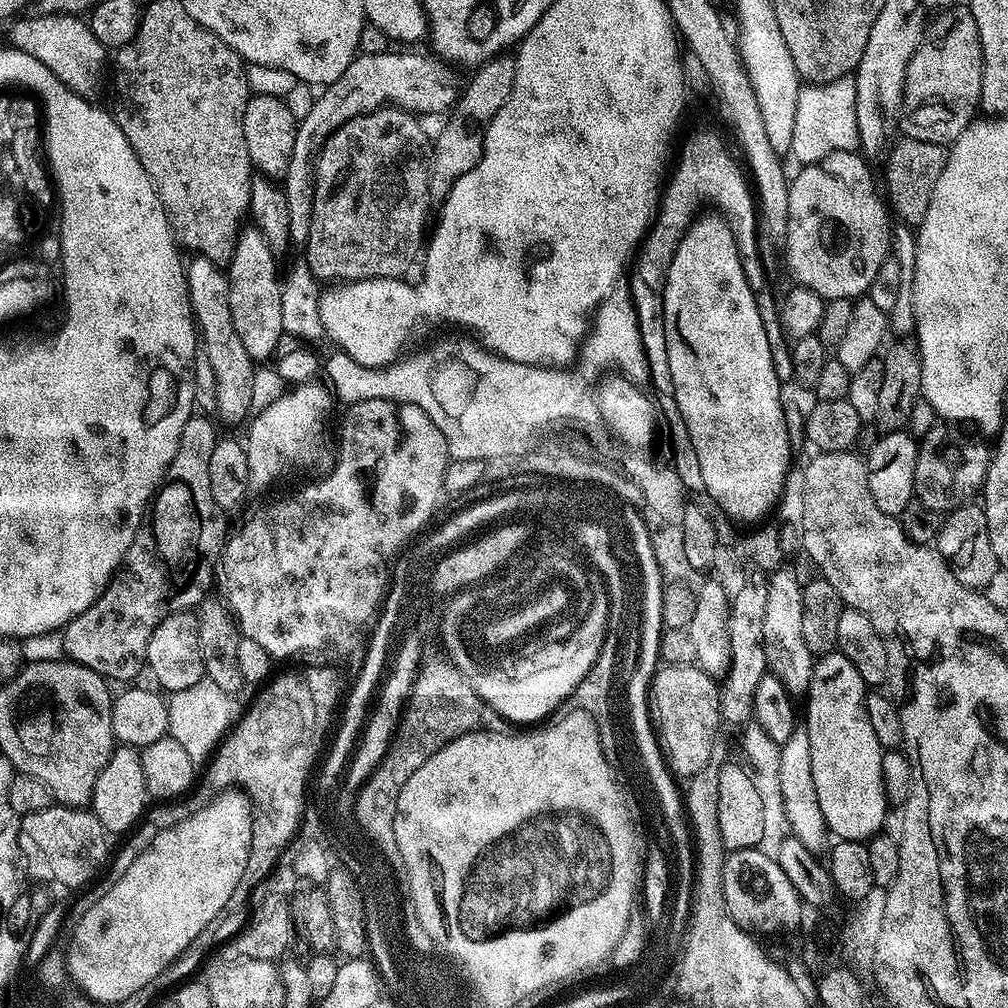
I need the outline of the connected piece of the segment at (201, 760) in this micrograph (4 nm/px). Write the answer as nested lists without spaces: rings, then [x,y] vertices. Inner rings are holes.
[[[210,679],[199,680],[194,686],[186,686],[186,690],[178,690],[167,697],[168,701],[168,735],[173,736],[190,754],[197,764],[203,765],[215,753],[219,743],[228,735],[237,719],[236,704],[233,693],[222,690]]]

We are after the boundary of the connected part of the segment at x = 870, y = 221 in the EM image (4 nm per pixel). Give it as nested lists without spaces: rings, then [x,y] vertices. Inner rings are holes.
[[[859,151],[851,152],[832,152],[826,158],[822,158],[817,164],[805,164],[799,169],[800,173],[795,177],[791,177],[788,186],[788,221],[786,222],[785,234],[782,237],[784,250],[782,246],[782,260],[788,263],[788,272],[793,276],[795,283],[802,288],[814,290],[814,294],[818,294],[824,301],[830,300],[851,300],[863,297],[867,293],[868,288],[874,282],[874,278],[878,274],[878,270],[885,265],[890,254],[892,246],[892,229],[893,225],[888,224],[888,216],[890,220],[890,212],[886,207],[885,201],[882,199],[881,193],[878,191],[878,184],[872,181],[872,172],[868,169],[869,161],[865,159]]]

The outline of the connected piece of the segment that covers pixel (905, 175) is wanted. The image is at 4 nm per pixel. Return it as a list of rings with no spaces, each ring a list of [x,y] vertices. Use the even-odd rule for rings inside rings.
[[[905,135],[903,139],[896,145],[893,143],[883,157],[885,160],[882,192],[886,197],[887,207],[891,209],[899,223],[919,226],[922,218],[926,218],[930,194],[934,194],[934,182],[938,182],[938,174],[942,174],[942,166],[946,166],[948,153],[943,144],[916,140],[910,135]]]

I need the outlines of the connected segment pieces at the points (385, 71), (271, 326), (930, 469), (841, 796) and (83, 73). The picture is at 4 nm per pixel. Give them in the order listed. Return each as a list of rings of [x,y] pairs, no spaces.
[[[385,50],[378,54],[369,52],[358,54],[346,66],[342,78],[327,85],[324,92],[308,108],[305,116],[299,117],[294,134],[294,150],[290,150],[288,168],[282,177],[282,187],[286,194],[286,206],[290,213],[290,234],[293,241],[307,241],[310,234],[310,222],[314,214],[314,190],[316,189],[316,159],[320,156],[325,142],[338,131],[343,124],[368,112],[377,112],[380,108],[402,108],[405,112],[447,113],[458,99],[458,84],[447,72],[439,59],[431,55],[419,56],[416,50]]]
[[[248,226],[236,239],[232,261],[226,265],[234,331],[238,333],[242,346],[246,346],[246,354],[250,354],[253,362],[271,361],[278,352],[278,338],[284,333],[280,297],[282,280],[280,276],[276,277],[276,264],[278,258],[266,246],[266,240],[262,238],[260,231],[255,226]]]
[[[938,422],[930,430],[930,434],[919,437],[916,449],[916,461],[914,462],[914,496],[922,506],[930,506],[930,510],[941,514],[953,512],[955,508],[961,508],[969,503],[972,496],[984,487],[984,476],[988,473],[988,460],[986,452],[979,448],[972,440],[967,440],[960,432],[955,432],[955,427],[947,423]]]
[[[839,650],[821,655],[812,667],[806,701],[808,700],[808,728],[810,742],[810,770],[814,770],[814,790],[818,790],[818,806],[822,806],[822,818],[826,818],[828,831],[842,840],[867,841],[877,835],[884,824],[884,815],[890,812],[888,799],[884,797],[882,782],[882,751],[870,726],[865,708],[866,685],[862,674],[854,670],[854,662]]]
[[[49,12],[47,14],[35,14],[36,16],[25,15],[23,18],[16,18],[11,21],[12,29],[8,32],[7,43],[13,48],[20,48],[26,54],[38,58],[46,70],[50,70],[65,86],[80,96],[87,97],[100,84],[100,75],[104,72],[104,55],[106,49],[98,38],[94,38],[94,30],[87,19],[76,14],[66,12]]]

